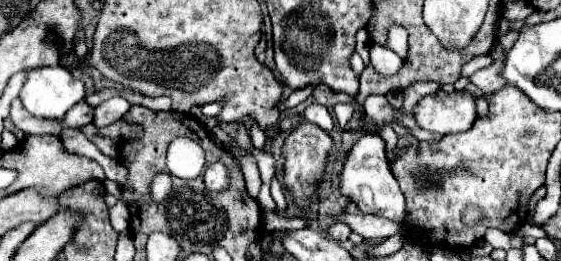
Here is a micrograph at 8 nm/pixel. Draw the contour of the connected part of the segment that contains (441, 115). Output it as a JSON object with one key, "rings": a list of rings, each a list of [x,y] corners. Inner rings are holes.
{"rings":[[[438,91],[434,95],[424,97],[416,105],[414,113],[422,129],[440,135],[460,133],[470,129],[472,123],[478,119],[476,95],[470,91],[454,91],[454,93]]]}

